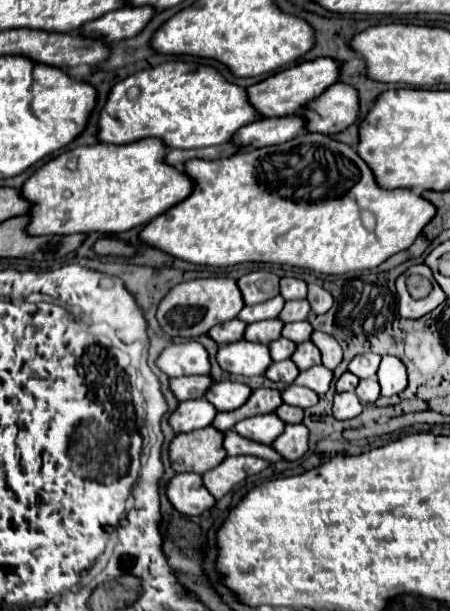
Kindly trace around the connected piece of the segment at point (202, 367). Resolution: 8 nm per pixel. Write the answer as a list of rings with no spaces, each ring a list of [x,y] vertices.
[[[185,341],[185,343],[173,343],[161,351],[155,365],[167,375],[167,377],[183,377],[183,375],[207,375],[209,355],[197,341]]]

